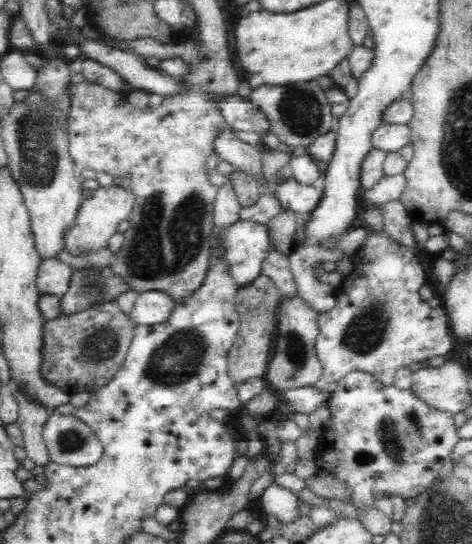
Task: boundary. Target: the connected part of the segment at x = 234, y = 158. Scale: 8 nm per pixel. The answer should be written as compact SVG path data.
M220 128L216 132L216 138L214 138L214 153L216 153L221 160L226 160L232 164L235 170L241 170L252 174L252 176L258 179L259 185L262 185L262 161L263 156L260 155L260 151L256 147L249 143L240 141L235 135L234 130L230 128Z

